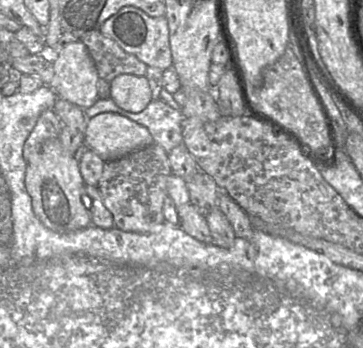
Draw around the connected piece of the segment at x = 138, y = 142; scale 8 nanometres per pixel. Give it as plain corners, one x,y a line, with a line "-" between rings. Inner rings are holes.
112,112
88,119
85,137
85,144
105,162
117,160
154,144
146,127

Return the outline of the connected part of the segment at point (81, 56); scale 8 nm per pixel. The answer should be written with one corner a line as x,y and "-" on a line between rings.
81,40
51,54
54,78
51,88
59,98
85,110
98,98
98,74
89,51

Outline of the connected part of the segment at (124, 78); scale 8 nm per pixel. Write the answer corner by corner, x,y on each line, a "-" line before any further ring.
122,74
111,83
110,99
127,112
140,113
153,100
145,76

